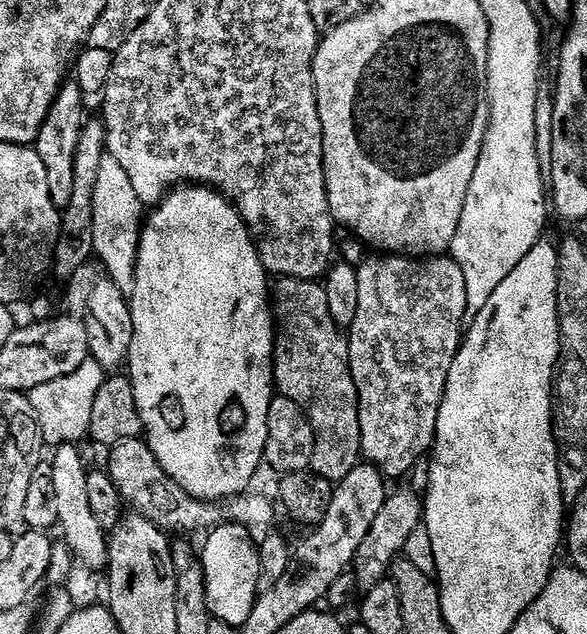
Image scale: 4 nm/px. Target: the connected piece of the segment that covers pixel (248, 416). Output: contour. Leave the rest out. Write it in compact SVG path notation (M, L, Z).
M184 185L165 195L153 211L156 212L153 215L151 212L143 224L140 232L140 252L136 255L136 280L134 289L130 292L134 333L128 350L126 371L136 391L137 409L146 442L164 472L178 485L182 485L182 489L186 489L188 495L196 499L227 501L236 495L245 494L251 488L248 486L251 485L256 470L264 463L266 421L270 417L270 405L274 398L272 357L276 353L270 276L264 270L256 243L252 240L252 231L244 224L244 218L236 212L236 206L228 202L219 191L203 185Z

